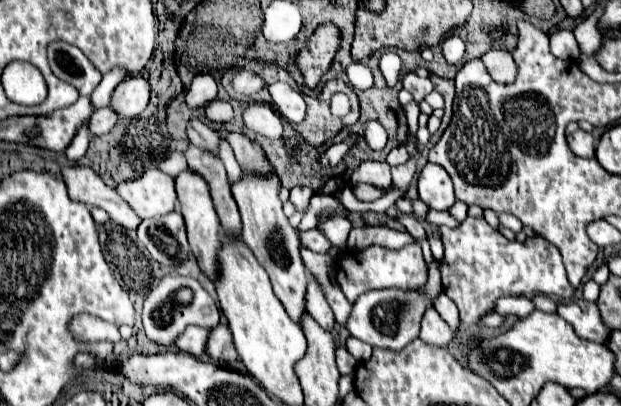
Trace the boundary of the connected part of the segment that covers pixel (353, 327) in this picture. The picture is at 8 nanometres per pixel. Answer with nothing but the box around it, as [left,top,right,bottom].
[346,260,442,350]

